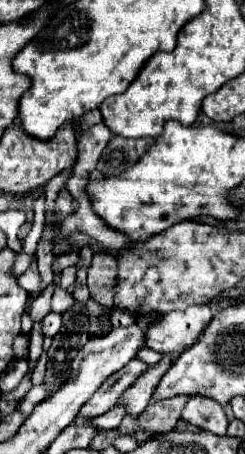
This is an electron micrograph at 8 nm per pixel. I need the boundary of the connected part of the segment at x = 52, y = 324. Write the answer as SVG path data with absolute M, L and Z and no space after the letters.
M49 312L47 316L45 316L45 320L43 320L43 336L55 336L59 330L61 330L61 314L53 314L53 312Z

